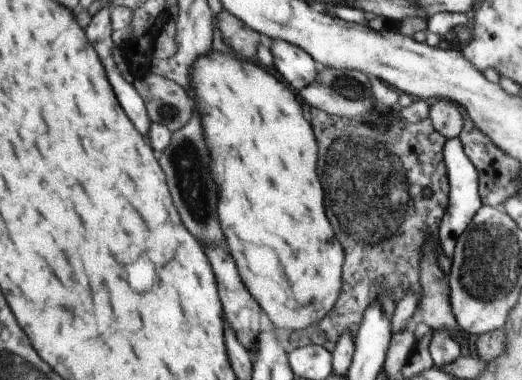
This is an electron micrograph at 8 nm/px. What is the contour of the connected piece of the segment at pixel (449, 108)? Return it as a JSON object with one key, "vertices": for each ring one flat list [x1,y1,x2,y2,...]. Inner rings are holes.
{"vertices":[[439,98,428,107,427,119,431,126,446,139,457,137,462,127,457,104]]}

